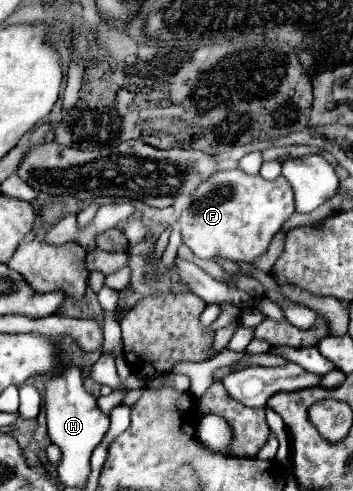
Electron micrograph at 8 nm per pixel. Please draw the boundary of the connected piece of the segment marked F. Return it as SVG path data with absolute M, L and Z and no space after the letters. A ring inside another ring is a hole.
M224 170L210 176L210 180L202 182L200 188L194 192L194 202L188 210L180 216L180 230L184 244L198 256L198 258L230 258L230 260L244 260L256 262L268 248L272 236L284 226L284 222L296 212L294 208L294 190L286 178L276 178L272 182L264 180L262 176L248 176L236 170Z

